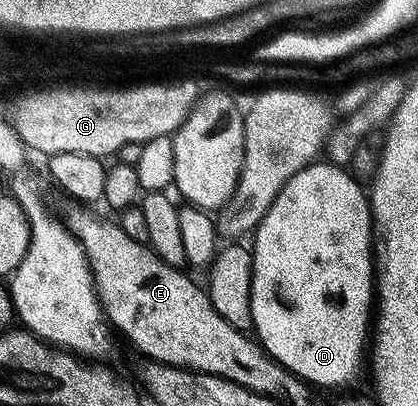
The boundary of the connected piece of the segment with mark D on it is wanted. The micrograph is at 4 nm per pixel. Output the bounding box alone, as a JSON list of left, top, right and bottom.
[252,163,376,386]

